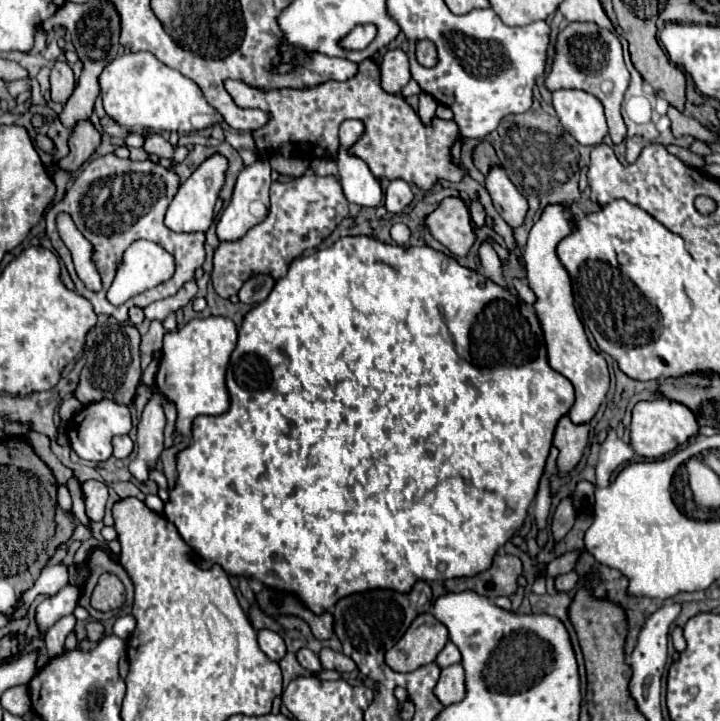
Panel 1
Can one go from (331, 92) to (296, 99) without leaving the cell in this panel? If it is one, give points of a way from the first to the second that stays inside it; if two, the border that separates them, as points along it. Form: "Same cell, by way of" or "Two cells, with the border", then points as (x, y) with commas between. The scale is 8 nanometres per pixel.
Same cell, by way of (313, 93)

